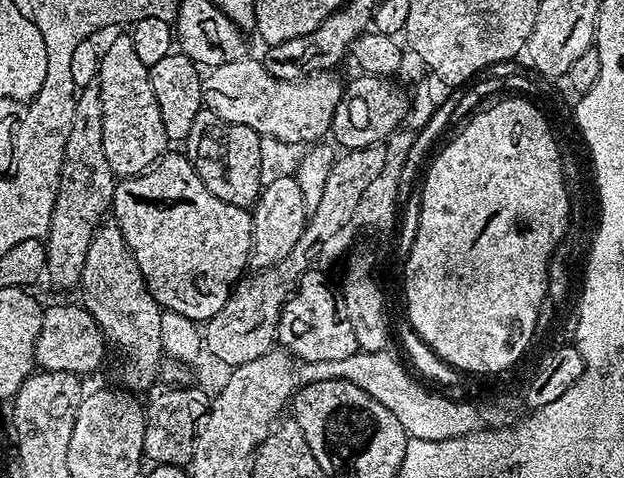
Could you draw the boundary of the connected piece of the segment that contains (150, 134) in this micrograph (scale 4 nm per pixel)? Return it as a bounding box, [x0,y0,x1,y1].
[96,34,170,180]

